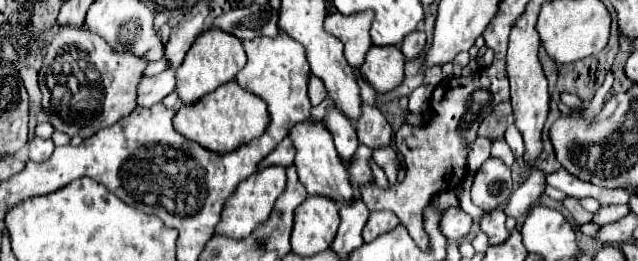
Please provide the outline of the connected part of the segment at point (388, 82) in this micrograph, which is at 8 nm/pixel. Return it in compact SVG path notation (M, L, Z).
M372 46L360 66L360 74L376 92L388 92L402 82L404 62L398 46Z

